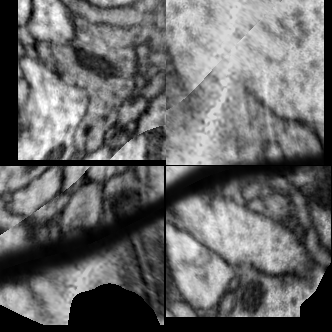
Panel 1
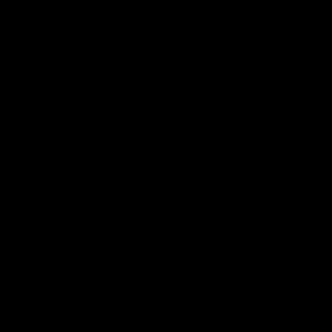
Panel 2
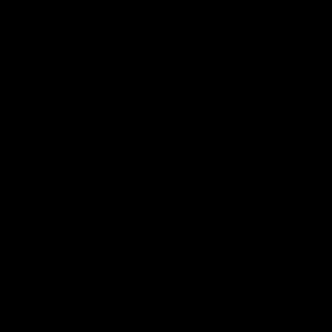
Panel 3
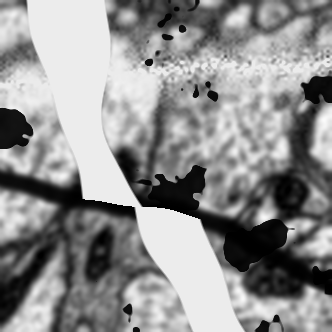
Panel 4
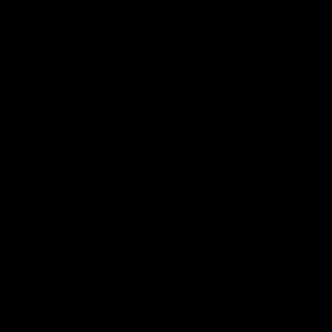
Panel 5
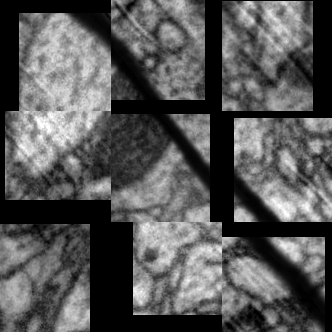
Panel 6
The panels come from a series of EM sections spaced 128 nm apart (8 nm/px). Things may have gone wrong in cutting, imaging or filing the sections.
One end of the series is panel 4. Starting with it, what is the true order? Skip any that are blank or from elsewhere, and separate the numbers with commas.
4, 1, 6

